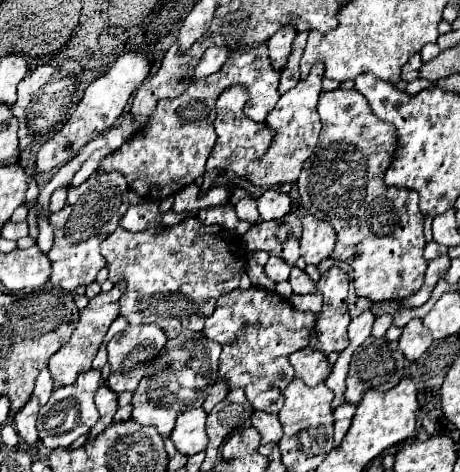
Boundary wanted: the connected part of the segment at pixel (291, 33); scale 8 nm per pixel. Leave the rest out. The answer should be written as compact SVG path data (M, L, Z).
M284 26L280 28L270 40L268 40L268 50L270 50L270 62L276 68L284 68L288 62L288 56L292 52L292 42L296 36L296 28L294 26Z

